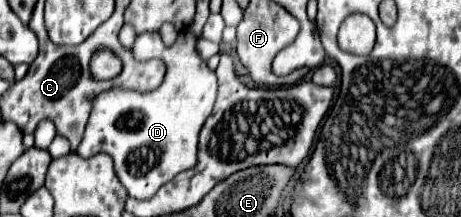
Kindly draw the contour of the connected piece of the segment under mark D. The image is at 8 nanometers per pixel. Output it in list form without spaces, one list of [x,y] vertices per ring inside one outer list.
[[[191,29],[181,31],[171,47],[161,41],[159,33],[137,35],[133,43],[135,59],[161,59],[167,65],[167,77],[163,83],[149,93],[109,89],[93,101],[93,111],[77,155],[111,155],[115,173],[125,185],[129,197],[141,201],[151,199],[163,187],[163,183],[169,183],[175,175],[191,169],[197,163],[197,139],[215,103],[217,77],[215,71],[211,71],[197,55],[195,41],[197,37]]]

